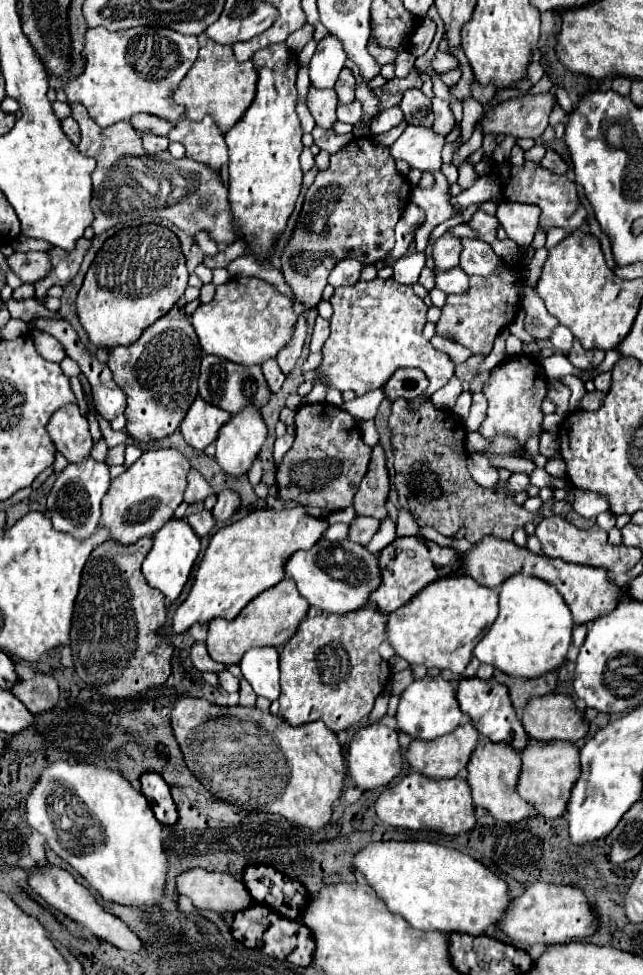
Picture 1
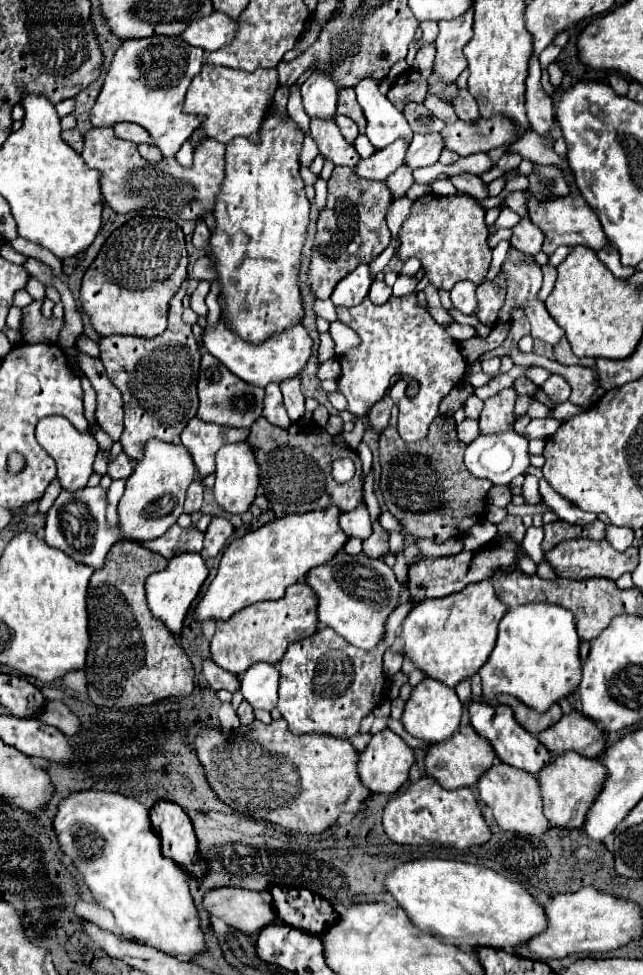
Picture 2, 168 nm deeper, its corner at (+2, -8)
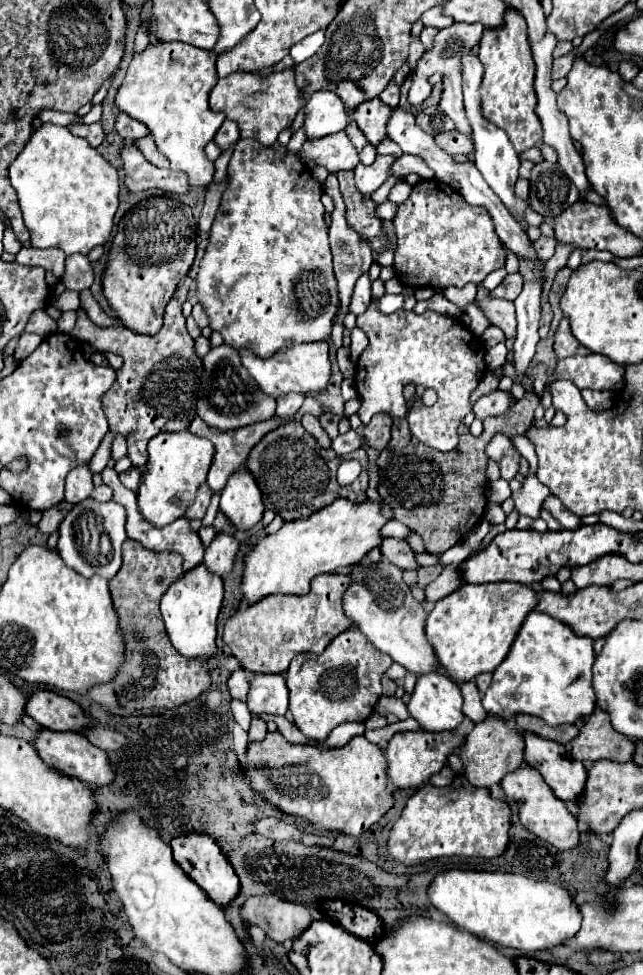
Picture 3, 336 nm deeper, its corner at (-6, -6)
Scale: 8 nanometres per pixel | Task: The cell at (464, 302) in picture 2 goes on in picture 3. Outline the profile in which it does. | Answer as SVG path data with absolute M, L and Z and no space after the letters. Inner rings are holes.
M477 286L475 304L485 312L489 324L499 326L507 338L515 338L515 306L509 300L493 298L491 292L483 286Z

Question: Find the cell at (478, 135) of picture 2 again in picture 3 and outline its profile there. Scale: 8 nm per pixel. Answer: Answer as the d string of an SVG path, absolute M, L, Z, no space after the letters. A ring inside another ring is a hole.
M451 130L451 132L441 132L435 136L435 142L451 156L455 154L473 154L473 140L463 134L463 132L457 132L457 130Z

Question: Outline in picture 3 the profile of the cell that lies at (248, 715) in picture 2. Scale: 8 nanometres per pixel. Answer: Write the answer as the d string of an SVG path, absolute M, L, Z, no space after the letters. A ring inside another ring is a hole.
M253 718L251 728L249 728L249 742L263 740L265 734L267 734L267 724L265 724L261 718Z

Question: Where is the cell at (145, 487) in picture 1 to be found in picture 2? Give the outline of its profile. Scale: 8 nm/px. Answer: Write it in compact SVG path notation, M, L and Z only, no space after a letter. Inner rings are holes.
M151 438L151 442L147 442L145 446L143 460L137 462L133 474L125 482L125 494L117 508L123 536L147 542L165 534L183 514L185 492L195 478L197 470L191 452L183 444L167 444Z

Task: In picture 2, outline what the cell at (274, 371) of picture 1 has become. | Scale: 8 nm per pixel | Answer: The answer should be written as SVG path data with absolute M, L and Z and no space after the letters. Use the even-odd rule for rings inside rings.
M269 384L265 388L265 410L263 410L263 416L279 426L279 428L289 428L291 426L291 420L289 420L289 414L285 410L285 404L283 404L283 394L279 390L279 384Z

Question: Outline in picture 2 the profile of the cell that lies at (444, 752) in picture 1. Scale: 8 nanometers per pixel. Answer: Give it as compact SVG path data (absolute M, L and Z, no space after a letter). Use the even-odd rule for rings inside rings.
M471 724L461 726L447 742L433 744L431 750L427 752L425 758L425 768L427 774L433 776L443 788L463 788L463 786L473 786L481 774L487 772L497 762L497 754L491 744L487 744L485 738L481 738Z

